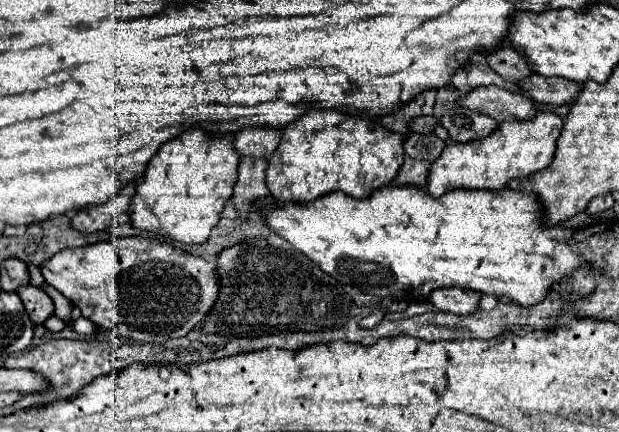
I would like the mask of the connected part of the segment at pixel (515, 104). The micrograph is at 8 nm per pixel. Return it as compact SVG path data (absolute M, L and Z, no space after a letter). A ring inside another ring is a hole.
M478 86L470 90L462 100L458 100L458 104L462 108L492 116L498 122L528 120L536 114L536 108L530 98L522 94L512 94L498 86Z

